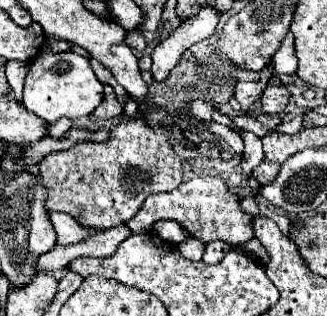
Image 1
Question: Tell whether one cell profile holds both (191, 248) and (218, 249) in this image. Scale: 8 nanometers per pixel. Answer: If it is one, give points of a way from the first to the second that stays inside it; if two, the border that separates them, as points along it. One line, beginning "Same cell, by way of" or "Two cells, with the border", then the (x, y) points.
Two cells, with the border (202, 262), (202, 254), (204, 253), (206, 244)

